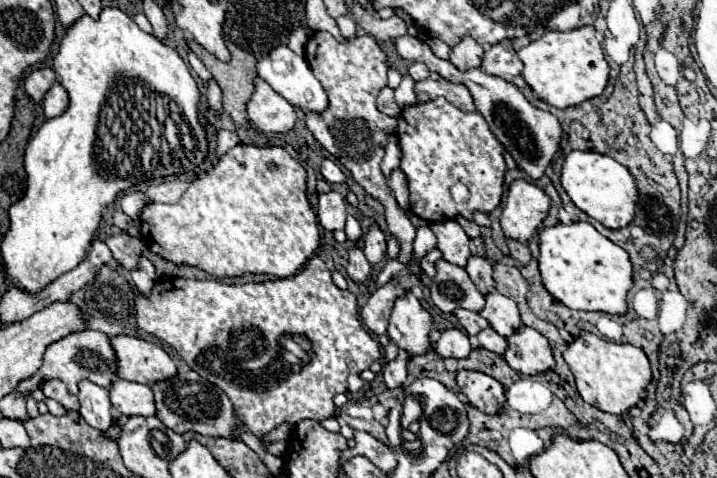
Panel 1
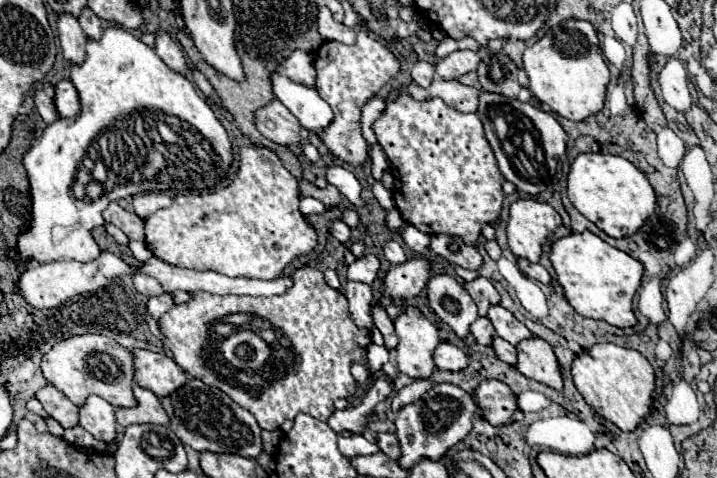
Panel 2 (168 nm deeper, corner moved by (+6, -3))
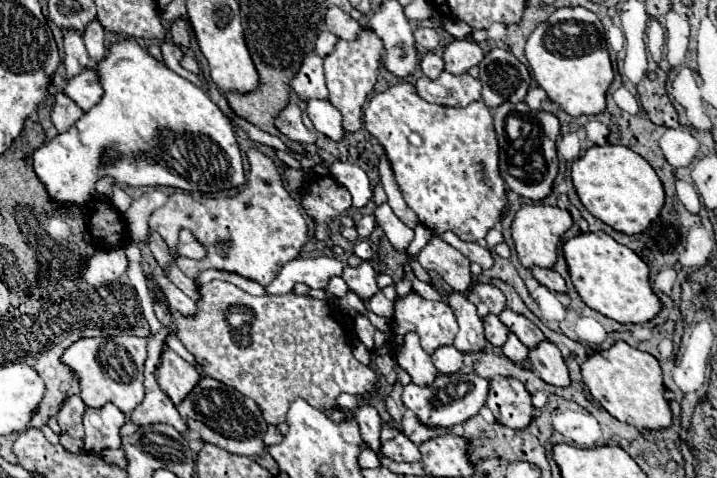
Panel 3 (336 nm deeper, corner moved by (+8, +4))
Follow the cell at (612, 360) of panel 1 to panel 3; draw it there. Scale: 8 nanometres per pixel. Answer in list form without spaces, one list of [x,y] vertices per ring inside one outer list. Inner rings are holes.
[[[616,340],[608,350],[590,354],[582,364],[582,380],[602,408],[624,424],[636,426],[638,430],[652,430],[668,428],[672,422],[668,400],[664,398],[662,370],[658,360],[648,352],[632,348],[624,340]]]

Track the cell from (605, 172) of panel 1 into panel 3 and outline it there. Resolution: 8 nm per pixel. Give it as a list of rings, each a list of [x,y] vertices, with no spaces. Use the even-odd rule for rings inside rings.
[[[592,146],[572,162],[572,182],[584,208],[616,232],[640,234],[660,214],[664,188],[652,166],[626,146]]]

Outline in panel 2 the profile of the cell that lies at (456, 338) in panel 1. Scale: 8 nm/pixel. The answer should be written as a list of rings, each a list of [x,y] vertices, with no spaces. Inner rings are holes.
[[[442,341],[434,351],[434,363],[442,371],[462,371],[468,365],[468,355],[456,345]]]

